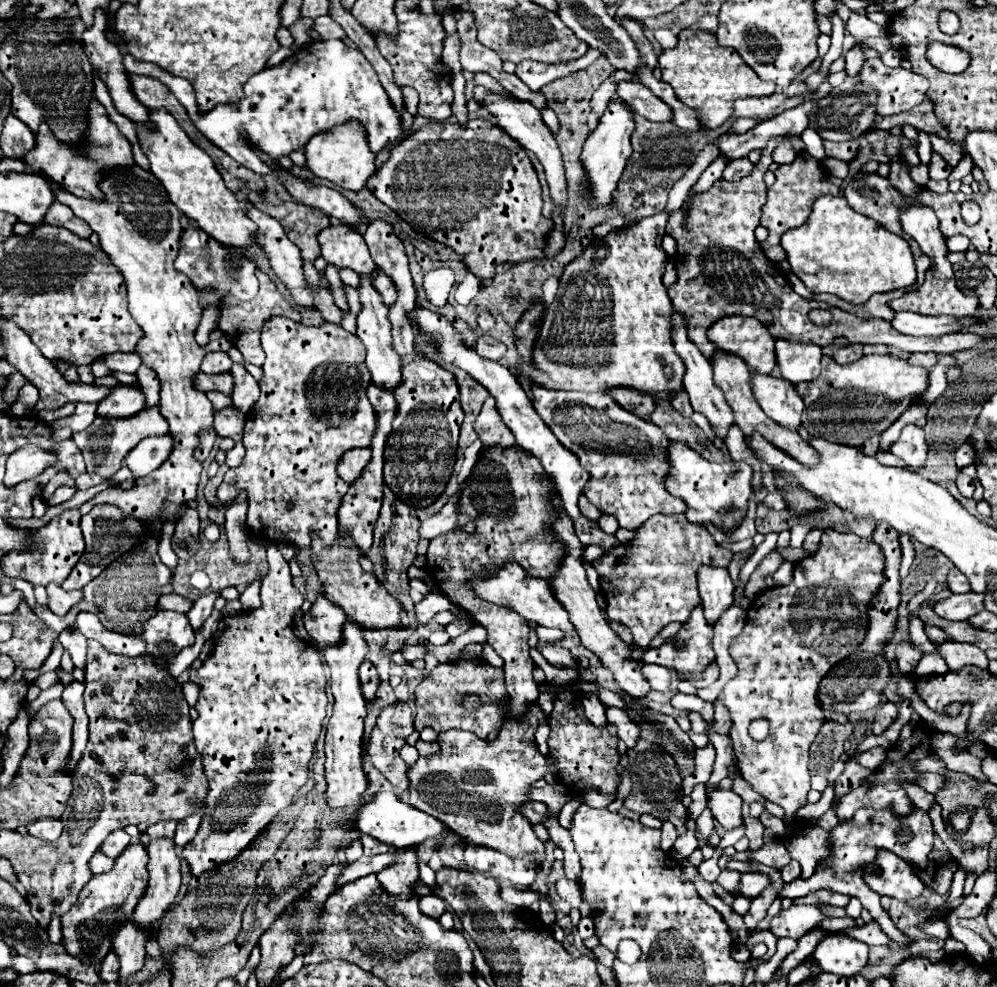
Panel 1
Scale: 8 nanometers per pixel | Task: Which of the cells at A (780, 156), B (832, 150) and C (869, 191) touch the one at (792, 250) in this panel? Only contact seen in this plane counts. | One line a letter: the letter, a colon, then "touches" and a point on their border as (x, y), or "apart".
A: apart
B: apart
C: touches (874, 220)

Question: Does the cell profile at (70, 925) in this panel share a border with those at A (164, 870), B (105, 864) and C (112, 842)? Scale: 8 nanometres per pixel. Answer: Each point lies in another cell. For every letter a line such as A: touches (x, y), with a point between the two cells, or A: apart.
A: touches (147, 881)
B: touches (107, 871)
C: touches (122, 852)

